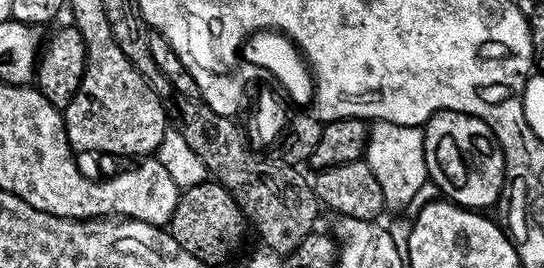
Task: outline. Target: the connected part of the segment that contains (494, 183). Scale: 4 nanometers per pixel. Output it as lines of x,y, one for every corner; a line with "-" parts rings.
441,109
433,113
430,120
422,126
424,135
425,161
428,168
427,180
441,189
447,200
463,205
465,209
473,211
487,210
487,205
492,205
496,200
501,200
504,192
504,152
500,149
495,137
492,136
490,127
482,119
474,115
466,115
458,111

